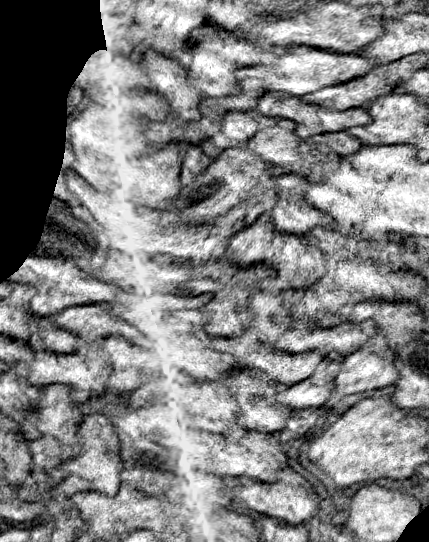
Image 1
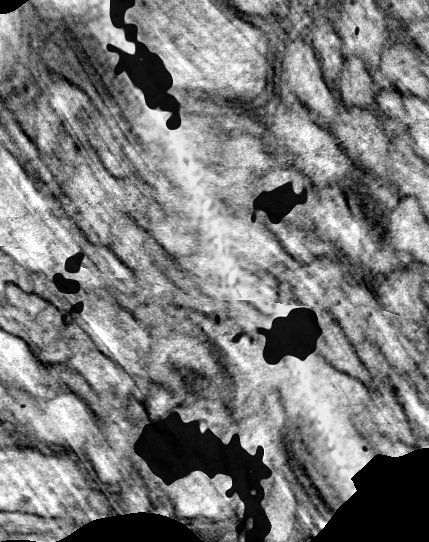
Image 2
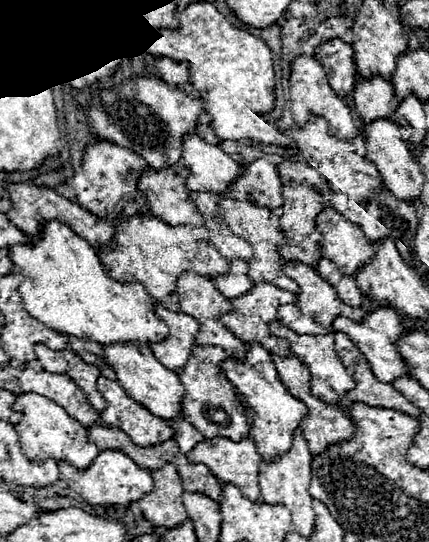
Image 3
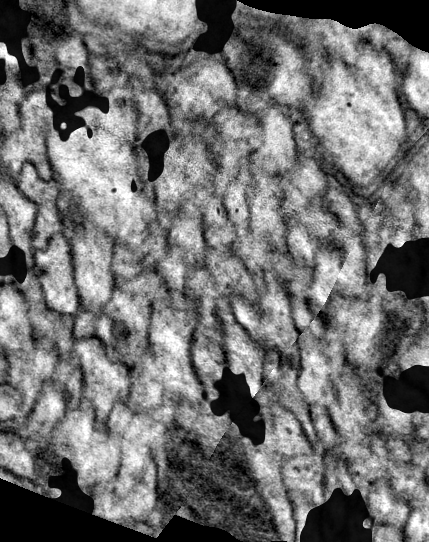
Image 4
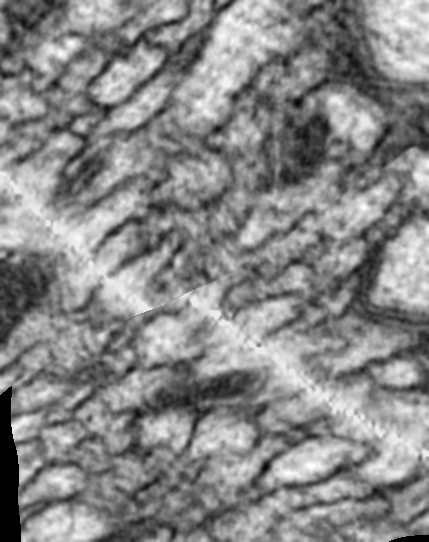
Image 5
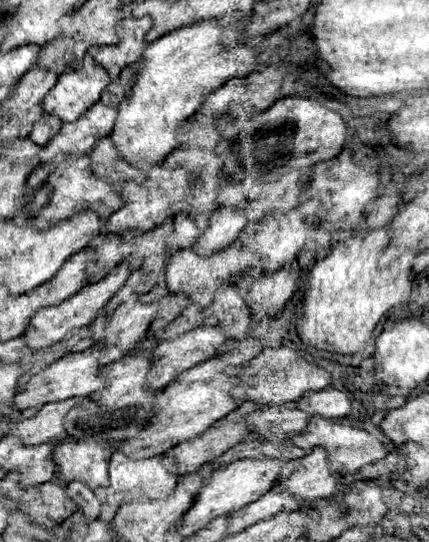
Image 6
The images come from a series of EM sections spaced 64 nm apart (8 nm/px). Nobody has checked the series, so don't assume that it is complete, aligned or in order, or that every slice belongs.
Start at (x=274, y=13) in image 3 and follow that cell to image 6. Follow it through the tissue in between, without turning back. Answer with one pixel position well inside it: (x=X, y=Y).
(x=401, y=360)

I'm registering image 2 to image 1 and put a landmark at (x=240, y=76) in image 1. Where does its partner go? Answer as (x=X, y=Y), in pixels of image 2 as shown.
(x=41, y=389)

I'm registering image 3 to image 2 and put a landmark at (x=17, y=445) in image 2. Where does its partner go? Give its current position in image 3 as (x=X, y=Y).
(x=67, y=507)

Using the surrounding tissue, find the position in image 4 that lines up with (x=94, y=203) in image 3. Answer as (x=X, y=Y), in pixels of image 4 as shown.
(x=170, y=89)

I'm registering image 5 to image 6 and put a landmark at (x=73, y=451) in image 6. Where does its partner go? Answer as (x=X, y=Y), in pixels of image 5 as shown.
(x=152, y=424)

